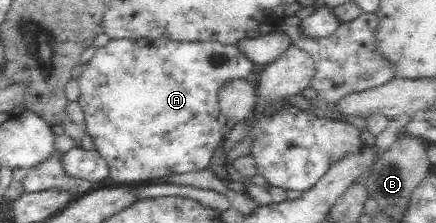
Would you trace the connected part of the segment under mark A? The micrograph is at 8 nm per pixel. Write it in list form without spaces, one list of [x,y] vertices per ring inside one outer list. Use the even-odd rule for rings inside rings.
[[[112,38],[108,45],[97,49],[77,79],[81,92],[78,103],[85,114],[85,133],[108,160],[109,177],[119,184],[131,184],[206,168],[224,133],[217,121],[220,115],[218,89],[230,79],[246,79],[256,68],[238,46],[216,41]]]

